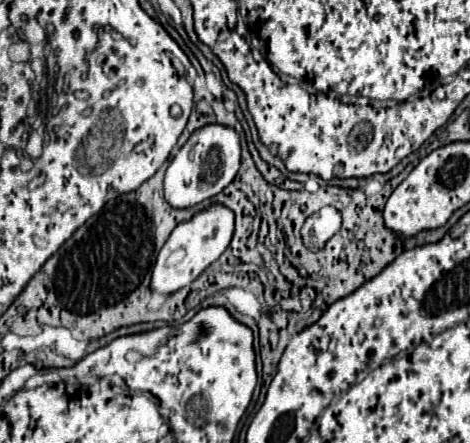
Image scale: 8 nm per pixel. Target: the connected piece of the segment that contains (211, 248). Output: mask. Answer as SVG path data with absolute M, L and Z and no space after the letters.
M209 204L207 208L199 210L191 220L179 222L171 232L169 240L161 248L157 256L157 264L153 268L151 290L163 296L191 284L211 262L215 262L229 246L235 230L235 214L223 204Z

